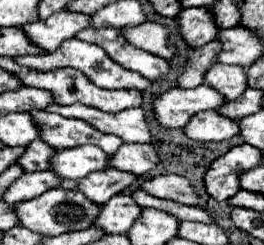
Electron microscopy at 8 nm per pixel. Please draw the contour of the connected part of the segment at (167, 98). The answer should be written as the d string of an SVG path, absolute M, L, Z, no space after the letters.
M201 84L191 90L171 88L161 96L153 98L155 120L163 128L183 128L187 120L203 110L215 110L225 104L225 98L207 84Z

